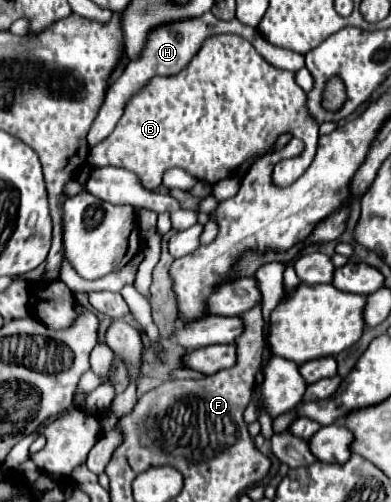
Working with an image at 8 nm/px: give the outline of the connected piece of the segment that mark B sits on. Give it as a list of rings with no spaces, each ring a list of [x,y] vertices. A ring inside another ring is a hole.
[[[216,34],[204,40],[204,46],[196,52],[196,58],[174,76],[156,76],[146,82],[136,94],[132,94],[124,106],[124,114],[116,130],[96,146],[90,148],[88,164],[92,166],[118,166],[138,174],[140,182],[148,190],[158,190],[164,170],[172,166],[184,168],[200,182],[216,184],[236,172],[236,168],[258,152],[268,152],[276,142],[276,136],[290,132],[304,140],[308,150],[308,166],[316,154],[318,122],[308,118],[304,110],[306,92],[296,86],[294,72],[268,66],[268,62],[256,52],[256,48],[238,34]]]

